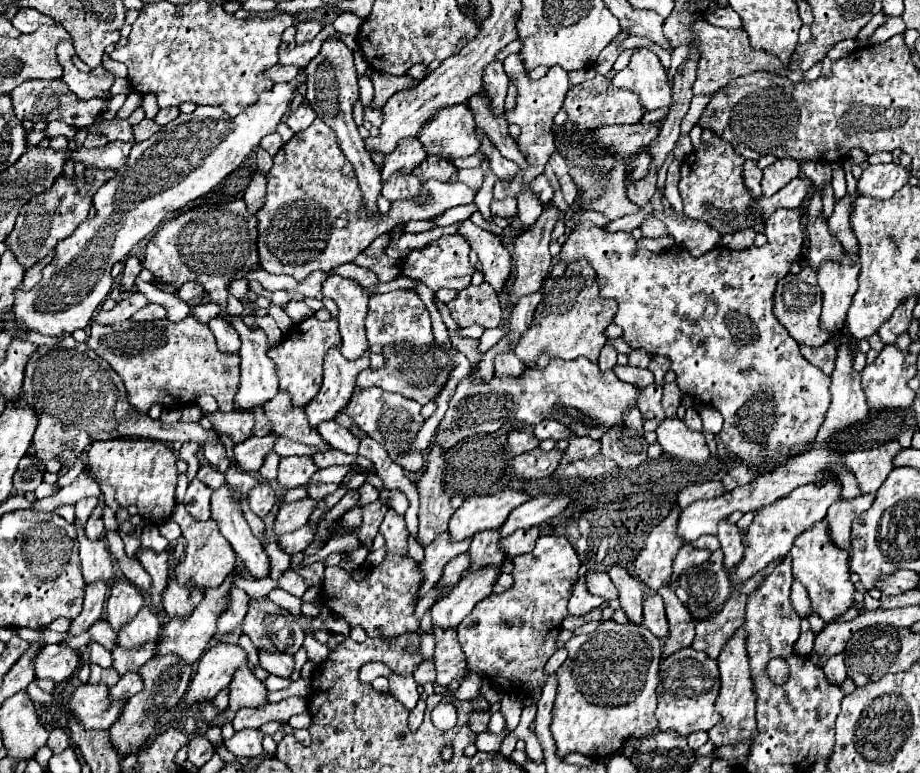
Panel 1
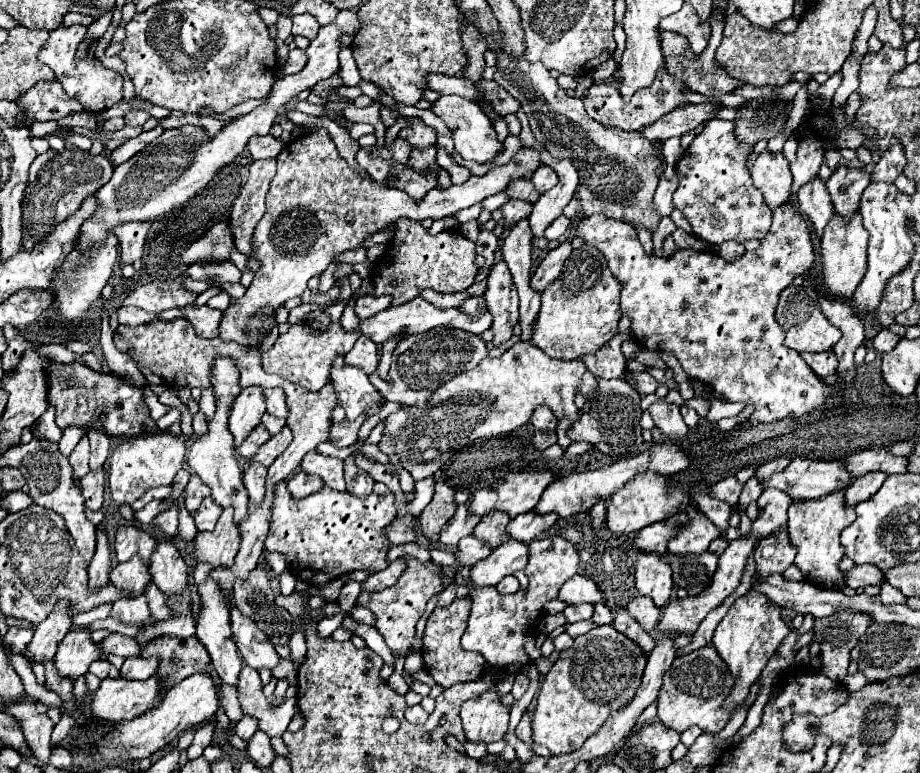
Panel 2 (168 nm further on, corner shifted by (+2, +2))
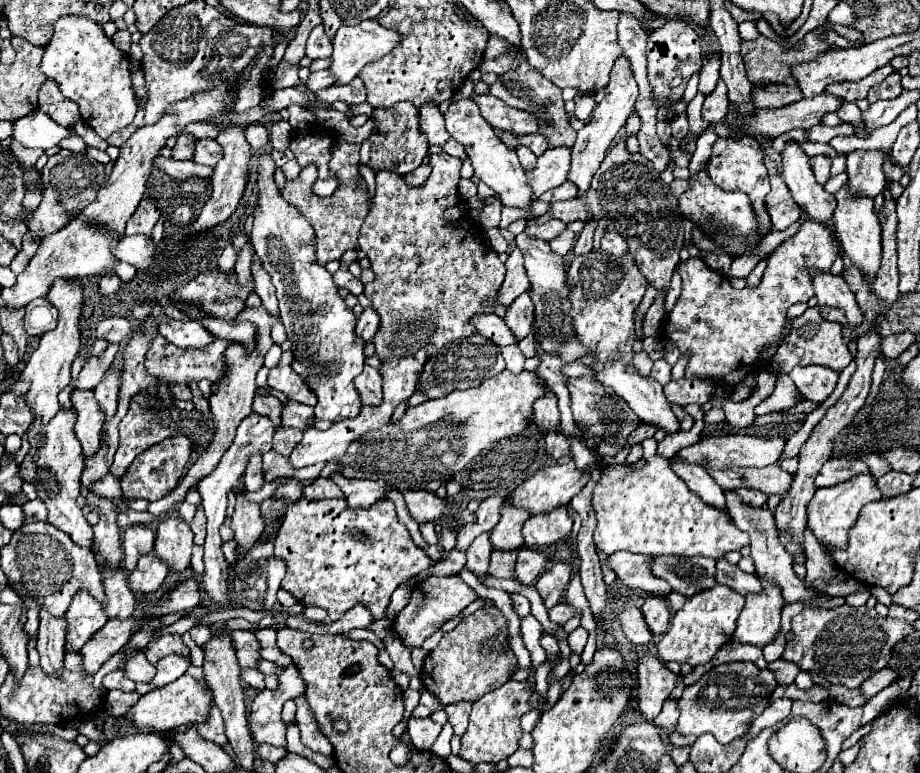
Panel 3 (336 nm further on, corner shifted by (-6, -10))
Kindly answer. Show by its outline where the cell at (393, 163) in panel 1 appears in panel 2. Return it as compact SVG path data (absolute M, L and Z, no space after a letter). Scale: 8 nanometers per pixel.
M420 120L420 124L412 124L412 128L400 130L398 136L402 140L408 140L408 144L418 150L424 150L436 142L436 132L430 126L426 126L422 120Z

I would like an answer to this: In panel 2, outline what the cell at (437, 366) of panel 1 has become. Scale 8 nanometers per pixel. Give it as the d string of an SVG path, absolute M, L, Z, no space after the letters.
M434 328L432 332L402 338L392 352L392 366L388 372L390 380L384 380L378 376L378 372L374 372L370 374L370 382L376 386L378 392L386 396L386 400L422 408L442 384L446 384L460 372L476 368L484 356L486 346L480 336L454 328Z

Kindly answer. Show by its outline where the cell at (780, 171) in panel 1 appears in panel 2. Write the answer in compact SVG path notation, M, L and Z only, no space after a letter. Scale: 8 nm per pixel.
M764 150L752 168L752 180L772 210L790 200L792 172L790 162L784 158L782 152L772 154Z

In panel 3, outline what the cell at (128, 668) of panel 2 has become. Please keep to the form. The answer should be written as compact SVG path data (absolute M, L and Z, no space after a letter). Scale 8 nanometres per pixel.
M176 654L164 656L156 664L156 676L154 676L152 684L154 686L166 686L166 684L178 680L186 672L188 666L190 666L190 658L188 656L176 656Z

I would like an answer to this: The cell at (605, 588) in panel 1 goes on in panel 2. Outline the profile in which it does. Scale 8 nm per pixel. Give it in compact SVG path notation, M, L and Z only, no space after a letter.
M576 574L572 580L568 580L564 584L564 588L560 588L560 594L558 594L560 600L564 600L566 604L582 604L582 602L604 602L606 596L604 592L598 588L598 584L584 576L584 574Z

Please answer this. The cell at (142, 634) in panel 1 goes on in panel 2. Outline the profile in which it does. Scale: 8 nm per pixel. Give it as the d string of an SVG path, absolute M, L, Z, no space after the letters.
M146 596L140 598L120 598L112 602L110 616L124 624L142 624L150 618L150 608Z

